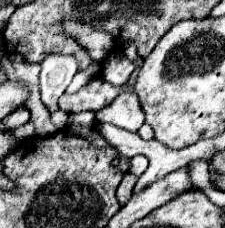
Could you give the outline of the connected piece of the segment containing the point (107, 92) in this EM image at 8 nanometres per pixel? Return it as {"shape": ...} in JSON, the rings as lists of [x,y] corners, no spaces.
{"shape":[[[94,78],[92,82],[82,86],[78,92],[62,94],[58,100],[58,108],[66,114],[76,114],[76,112],[84,112],[84,110],[96,112],[96,110],[108,106],[116,98],[116,94],[120,94],[122,90],[124,90],[124,86],[116,88],[102,78]]]}

